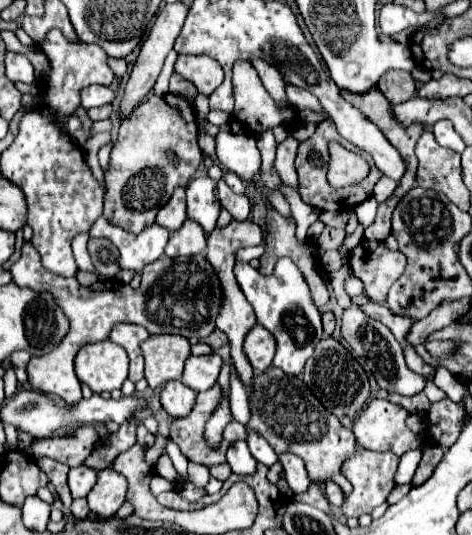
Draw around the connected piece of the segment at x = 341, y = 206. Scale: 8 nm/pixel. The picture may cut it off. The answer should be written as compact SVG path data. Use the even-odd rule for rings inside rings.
M321 122L319 128L315 130L315 134L313 134L309 140L301 142L299 152L297 152L297 158L295 158L295 168L297 168L297 174L299 174L299 192L301 192L303 202L309 204L309 206L313 206L313 208L317 208L319 212L353 210L357 204L361 204L363 200L367 200L367 198L371 196L373 186L377 184L377 180L379 180L383 174L381 174L381 170L379 170L375 164L371 164L371 174L369 174L361 184L357 184L357 186L353 186L353 188L341 188L341 190L331 188L331 186L327 184L327 180L325 180L325 164L327 164L327 158L329 158L327 144L329 144L331 140L337 140L339 144L345 144L345 148L349 148L351 152L357 152L357 154L369 158L369 154L361 152L355 144L351 144L349 140L345 140L345 138L337 132L337 128L335 128L333 122Z

